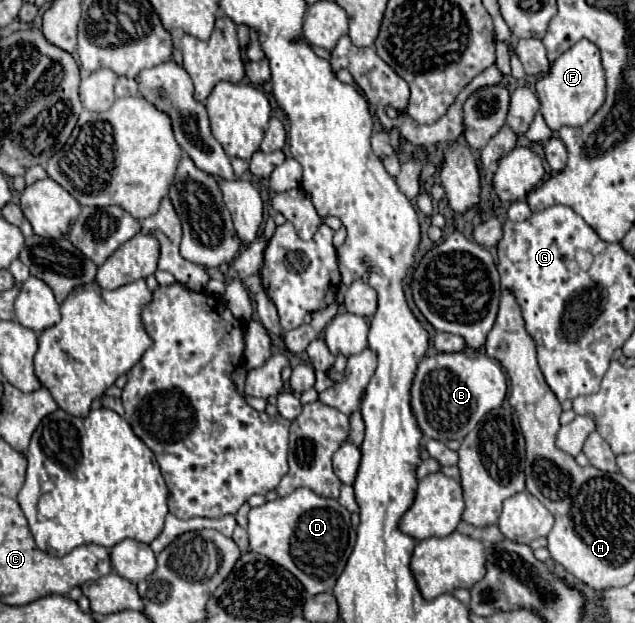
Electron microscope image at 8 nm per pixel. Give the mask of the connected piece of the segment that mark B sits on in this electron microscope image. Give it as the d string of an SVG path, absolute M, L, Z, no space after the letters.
M467 348L455 354L439 352L435 356L425 356L419 362L411 388L411 406L425 436L441 442L461 442L487 412L503 404L505 394L507 382L499 362Z

